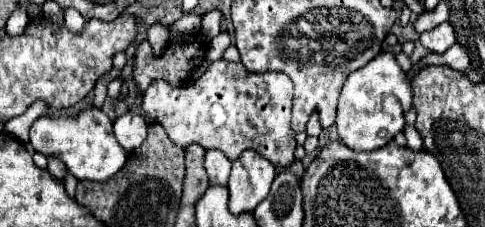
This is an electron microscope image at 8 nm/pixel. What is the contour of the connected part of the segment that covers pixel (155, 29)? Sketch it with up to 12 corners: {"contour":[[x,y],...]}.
{"contour":[[160,24],[148,30],[152,50],[164,52],[168,32]]}

